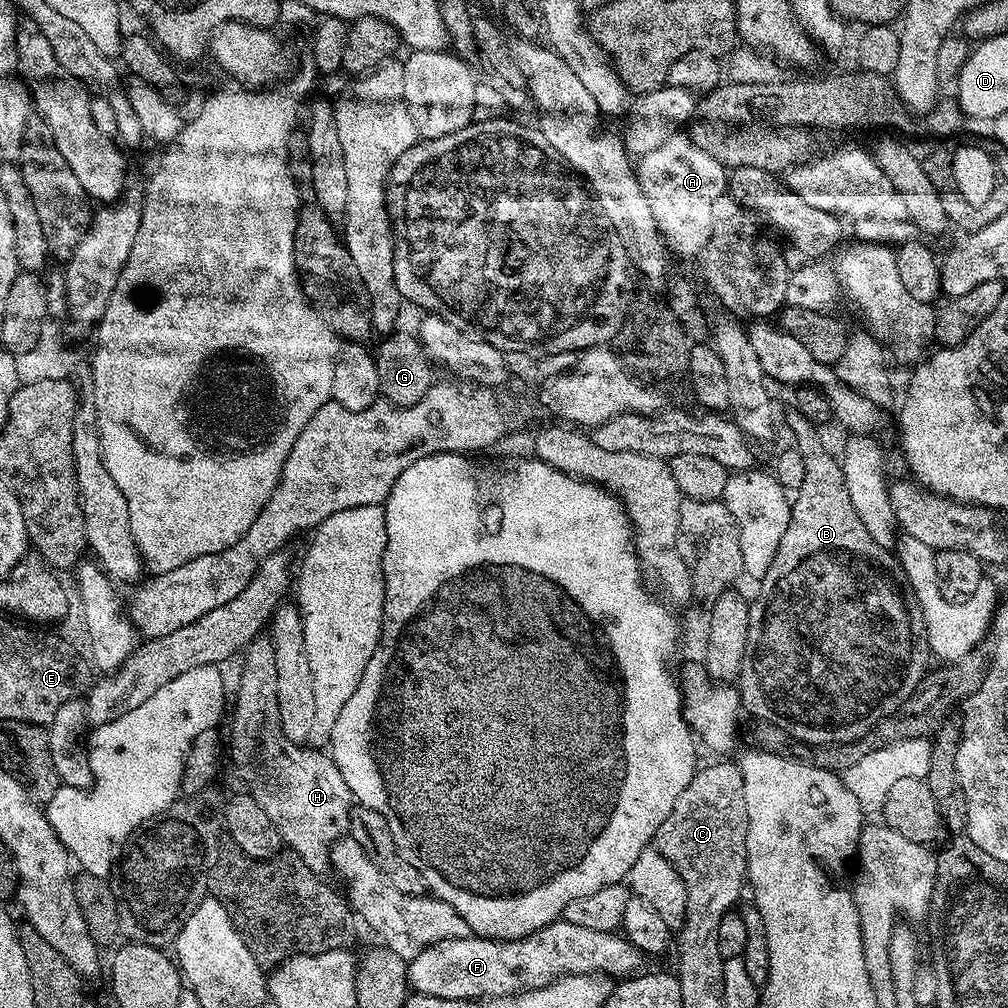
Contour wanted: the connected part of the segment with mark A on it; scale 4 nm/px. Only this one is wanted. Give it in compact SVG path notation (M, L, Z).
M677 134L666 138L662 146L650 150L650 154L639 157L635 165L638 182L641 184L642 194L650 202L654 218L660 229L660 235L668 243L669 249L680 256L692 256L704 251L704 244L710 238L712 229L712 215L714 214L714 202L718 202L720 196L725 195L728 187L729 173L718 162L718 158L710 158L706 150L694 146L694 142L687 134Z

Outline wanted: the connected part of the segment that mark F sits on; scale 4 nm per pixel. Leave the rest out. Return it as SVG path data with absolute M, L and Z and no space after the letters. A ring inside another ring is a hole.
M561 918L517 940L489 940L486 936L469 934L462 938L438 942L408 961L408 982L411 991L421 996L483 1002L487 996L516 998L522 992L553 984L563 976L603 974L608 978L613 978L612 976L628 978L641 971L640 959L642 959L640 949L635 948L623 935L590 930L586 926L574 926L574 922L566 922Z

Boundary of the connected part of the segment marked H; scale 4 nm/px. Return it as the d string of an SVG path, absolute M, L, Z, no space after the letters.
M261 634L248 645L244 656L244 669L240 672L240 685L236 688L236 709L230 717L236 722L235 758L243 776L267 809L268 815L275 817L279 825L280 839L287 847L300 856L306 866L317 874L324 874L330 868L330 853L335 841L349 831L354 815L354 797L346 778L338 770L327 751L296 744L284 736L282 722L278 714L278 666L274 658L274 646L267 635Z

